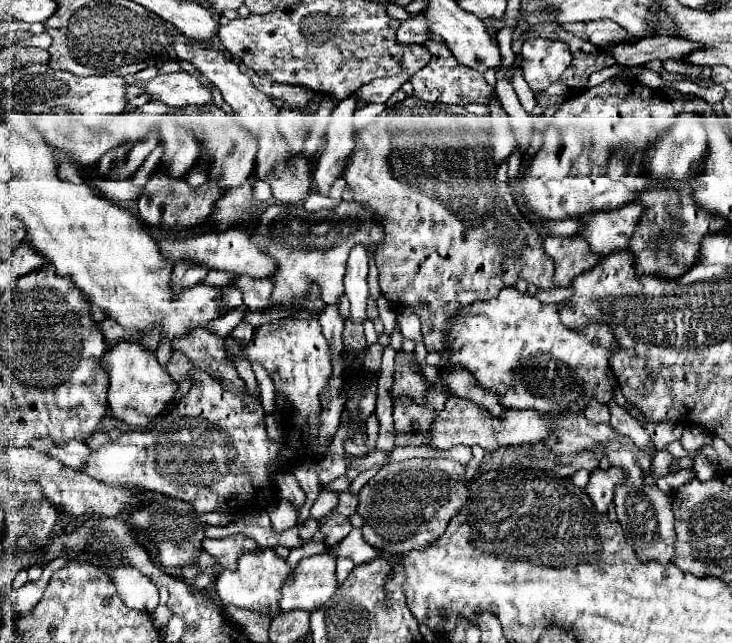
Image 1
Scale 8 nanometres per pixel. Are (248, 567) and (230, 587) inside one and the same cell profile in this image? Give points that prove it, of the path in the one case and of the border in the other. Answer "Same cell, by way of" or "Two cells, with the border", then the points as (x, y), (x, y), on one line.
Same cell, by way of (240, 586)

